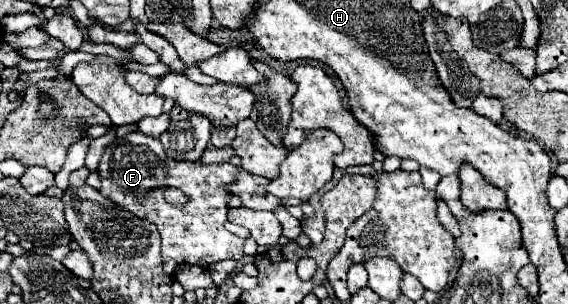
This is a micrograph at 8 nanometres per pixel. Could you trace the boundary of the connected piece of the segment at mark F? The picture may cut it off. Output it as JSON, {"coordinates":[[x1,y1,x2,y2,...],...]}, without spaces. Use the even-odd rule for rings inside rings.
{"coordinates":[[141,131,117,137,105,147,105,153,97,169,101,177,99,193,111,199,115,205,131,211,133,215,155,223,161,235,163,271,175,275,181,265,209,267,223,259,243,257,243,239,229,233,223,225,229,211,229,185,237,179,237,167,231,163,223,165,201,165,199,161,175,161,169,159,159,139,149,139],[167,187,181,189,187,195,185,205,169,205,163,199]]}

